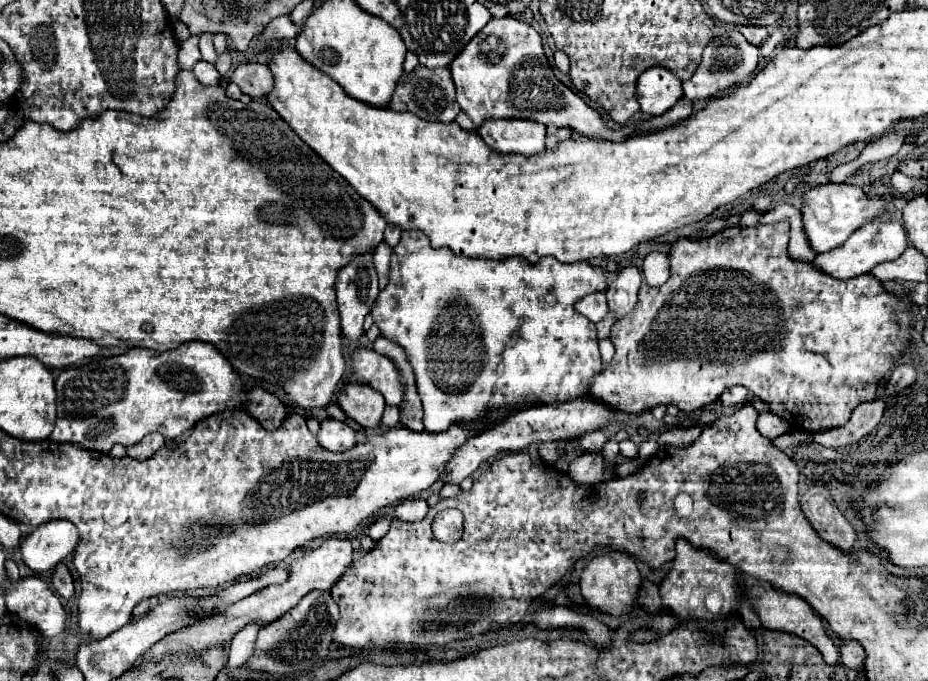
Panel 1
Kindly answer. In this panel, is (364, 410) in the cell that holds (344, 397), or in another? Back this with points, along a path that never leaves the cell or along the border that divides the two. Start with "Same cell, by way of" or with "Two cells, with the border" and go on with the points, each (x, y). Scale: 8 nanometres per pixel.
Same cell, by way of (359, 412)

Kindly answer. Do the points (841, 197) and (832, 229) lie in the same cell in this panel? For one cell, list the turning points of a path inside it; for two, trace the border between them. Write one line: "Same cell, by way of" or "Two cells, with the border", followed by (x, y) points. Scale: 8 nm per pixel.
Same cell, by way of (841, 213)

